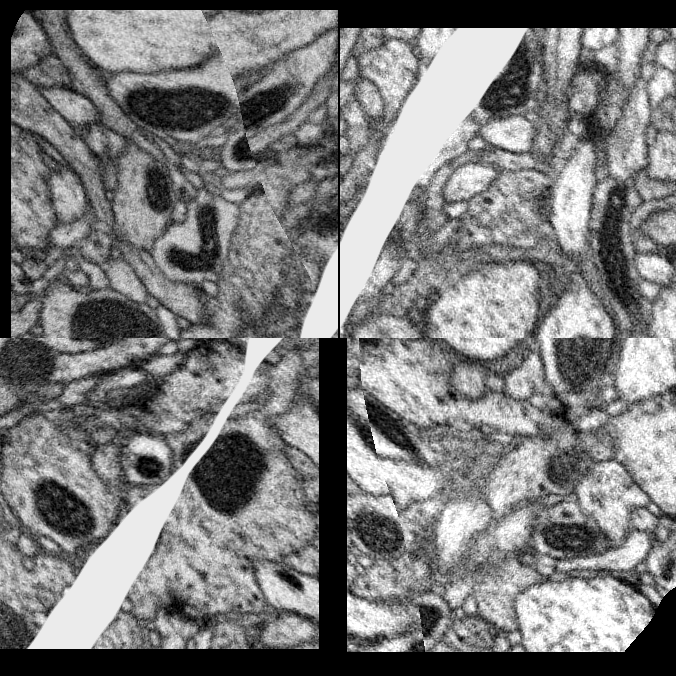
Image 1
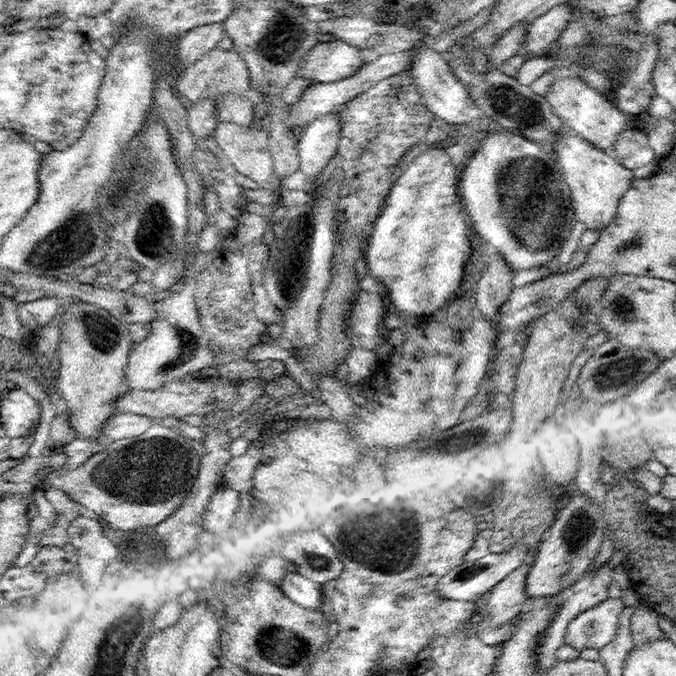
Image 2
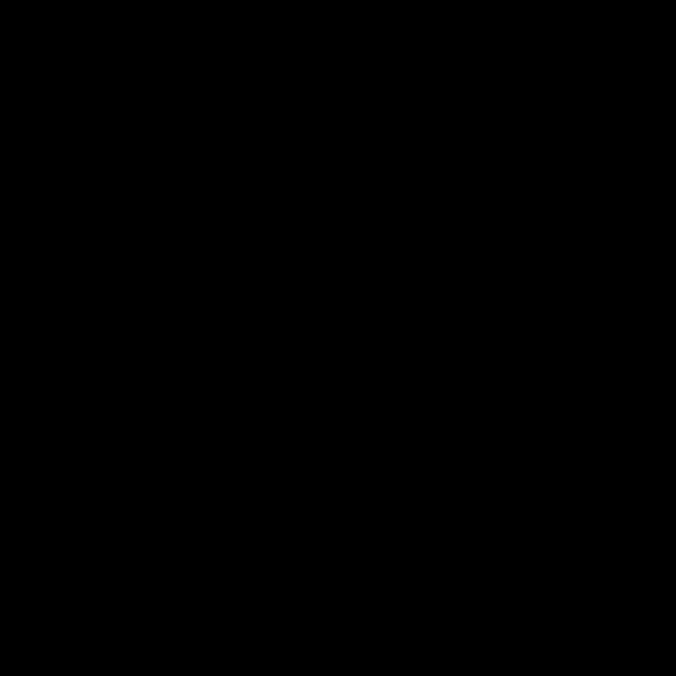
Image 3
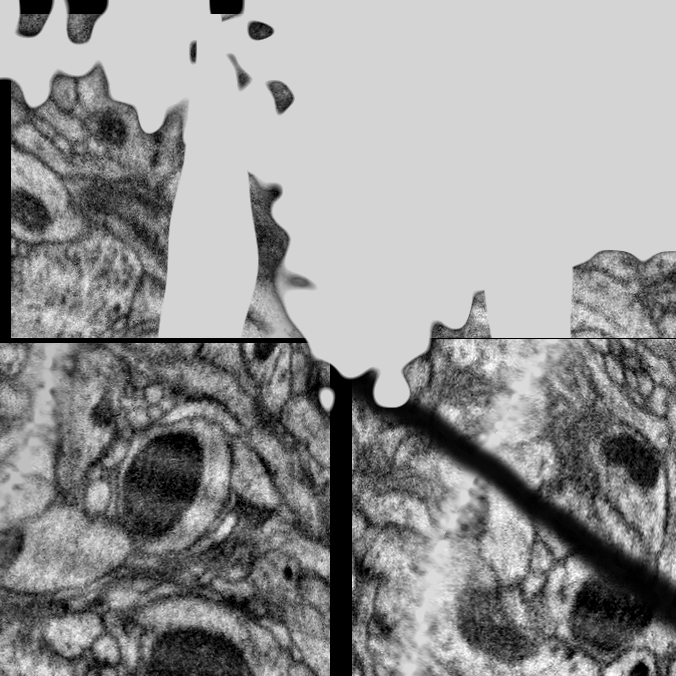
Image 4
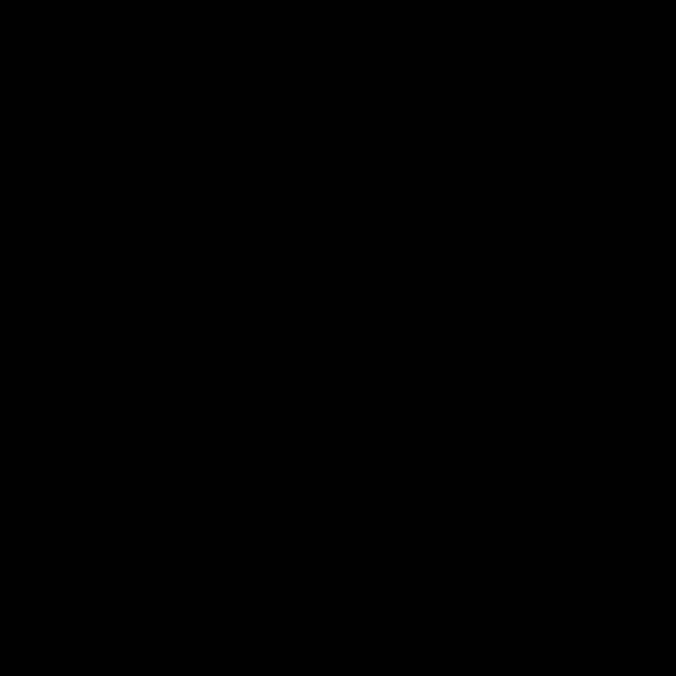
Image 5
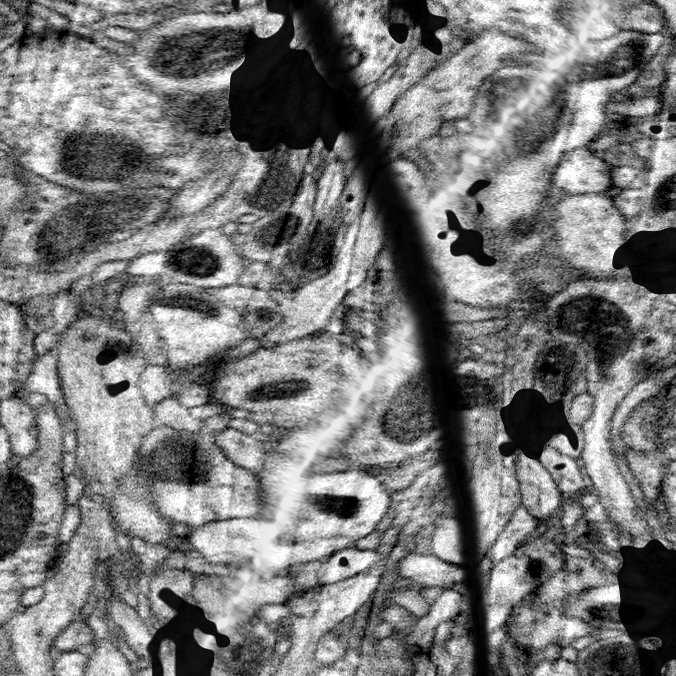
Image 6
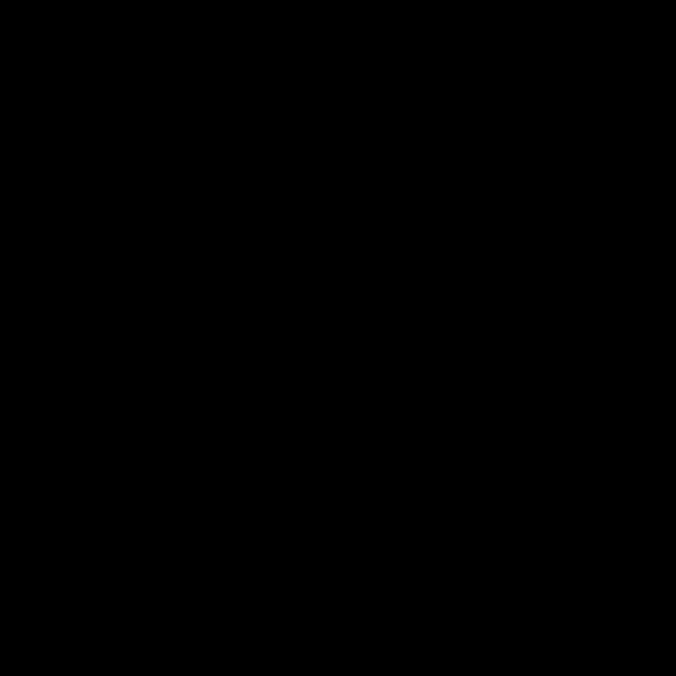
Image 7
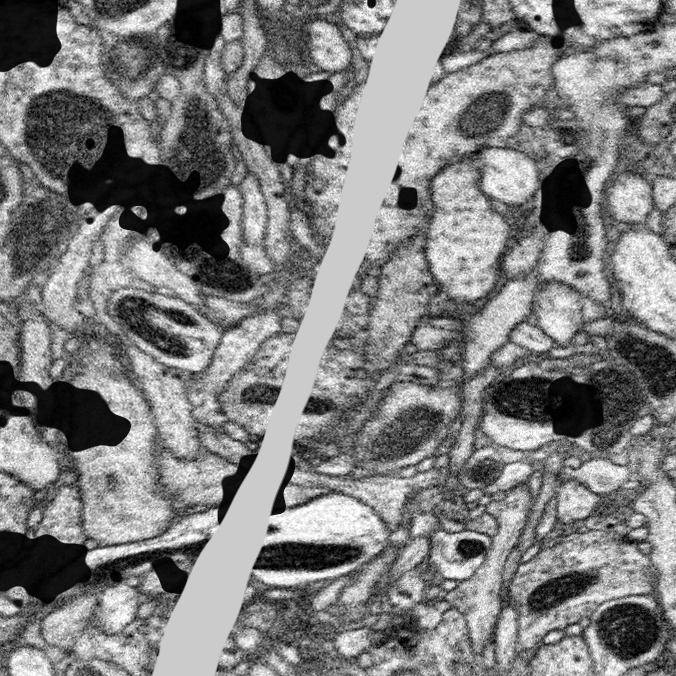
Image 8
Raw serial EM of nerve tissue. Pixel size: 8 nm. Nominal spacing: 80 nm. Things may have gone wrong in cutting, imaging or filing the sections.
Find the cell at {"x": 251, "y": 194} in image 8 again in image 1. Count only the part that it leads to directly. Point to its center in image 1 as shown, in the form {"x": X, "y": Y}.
{"x": 470, "y": 180}

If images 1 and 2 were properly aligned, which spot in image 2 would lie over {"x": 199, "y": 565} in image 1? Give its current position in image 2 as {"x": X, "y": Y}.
{"x": 388, "y": 626}

